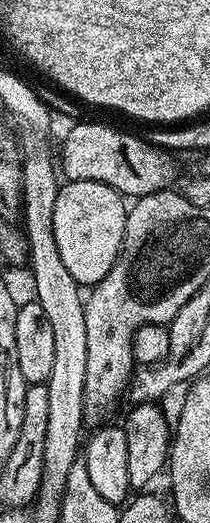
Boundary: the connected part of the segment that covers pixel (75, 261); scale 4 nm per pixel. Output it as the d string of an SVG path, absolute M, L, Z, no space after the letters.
M65 181L54 204L54 240L58 240L58 256L66 264L70 276L81 287L91 288L101 282L120 255L126 228L125 199L114 188L101 182Z

